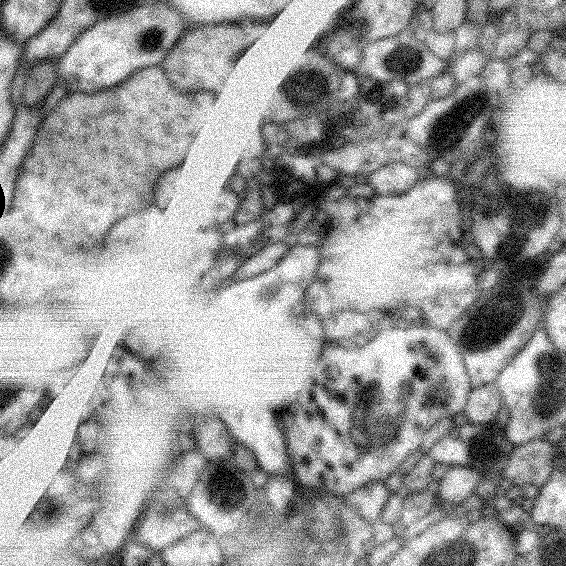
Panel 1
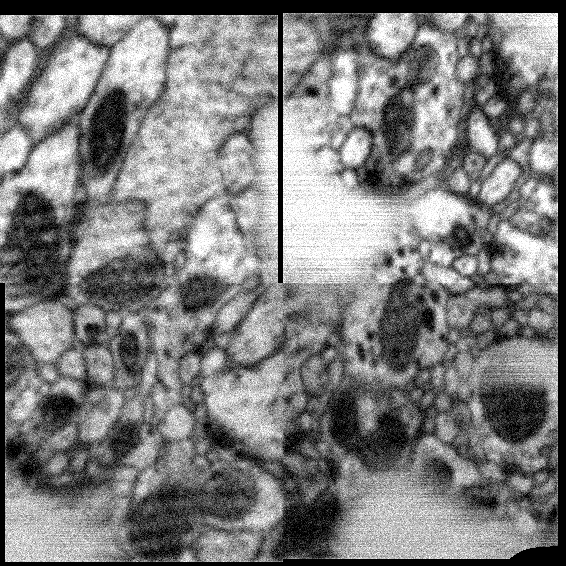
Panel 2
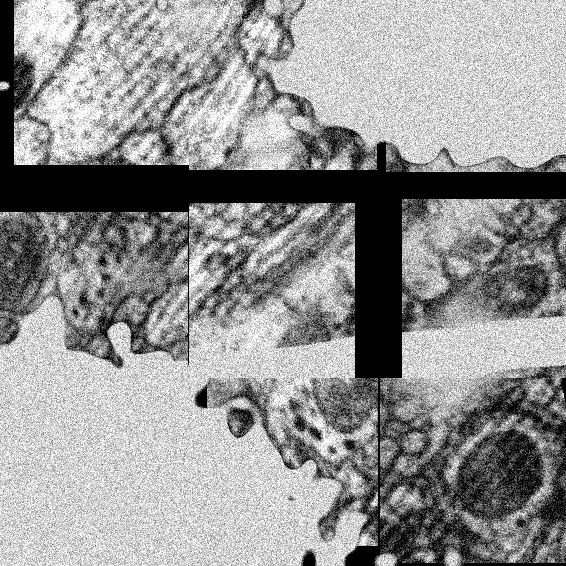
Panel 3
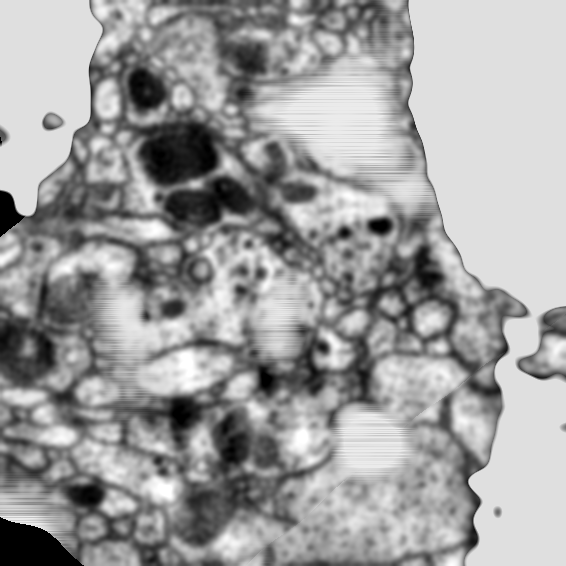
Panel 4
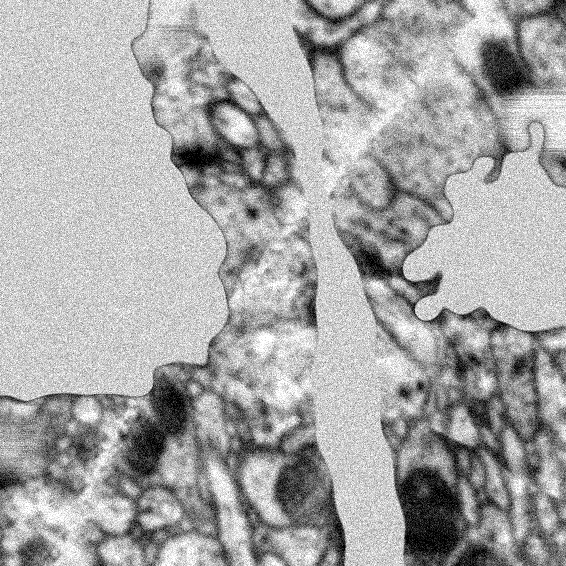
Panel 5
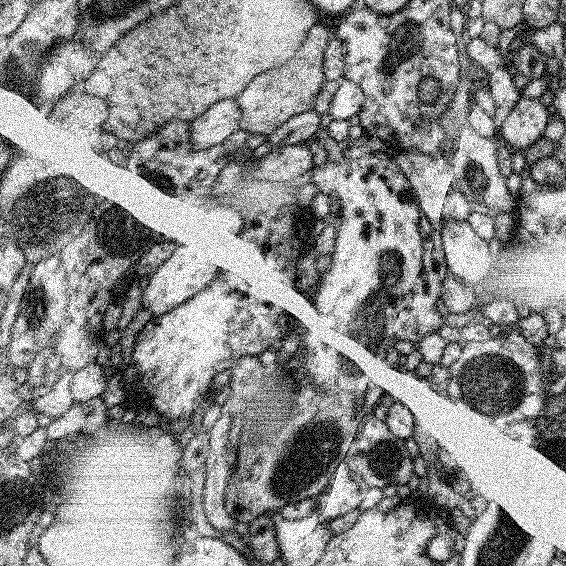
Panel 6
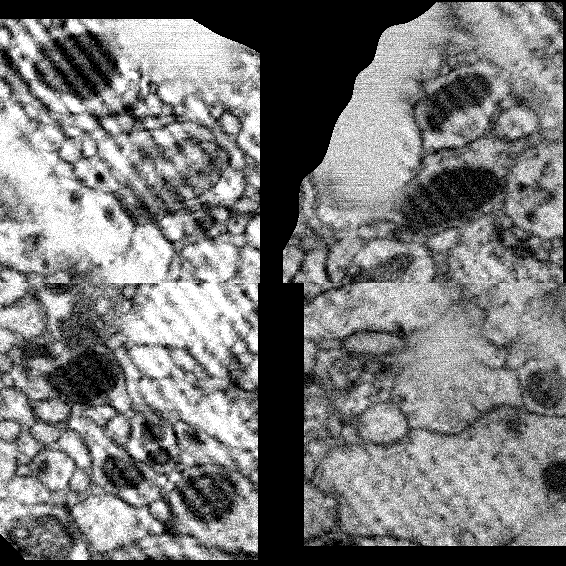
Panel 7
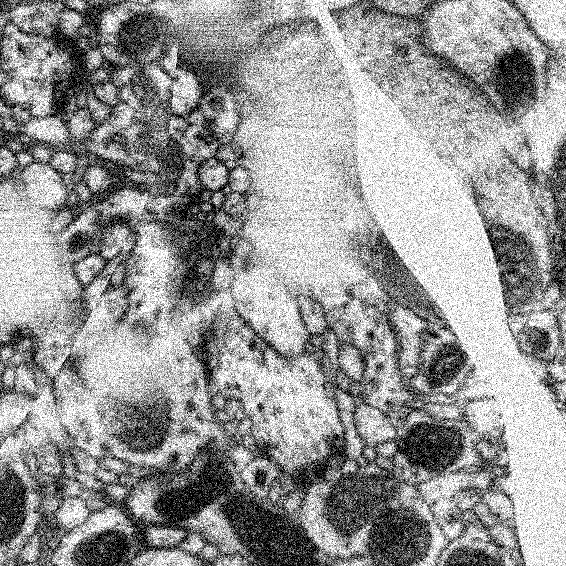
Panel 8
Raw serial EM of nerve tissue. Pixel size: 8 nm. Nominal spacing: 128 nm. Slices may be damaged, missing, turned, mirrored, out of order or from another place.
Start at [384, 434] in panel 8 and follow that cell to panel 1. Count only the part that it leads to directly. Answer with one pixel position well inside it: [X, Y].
[392, 181]

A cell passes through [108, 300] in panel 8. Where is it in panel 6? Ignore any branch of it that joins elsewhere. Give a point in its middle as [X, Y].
[467, 257]

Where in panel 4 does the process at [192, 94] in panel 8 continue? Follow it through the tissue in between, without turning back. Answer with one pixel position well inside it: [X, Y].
[558, 356]

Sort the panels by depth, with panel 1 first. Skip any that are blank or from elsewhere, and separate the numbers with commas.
1, 7, 3, 8, 2, 6, 5, 4

